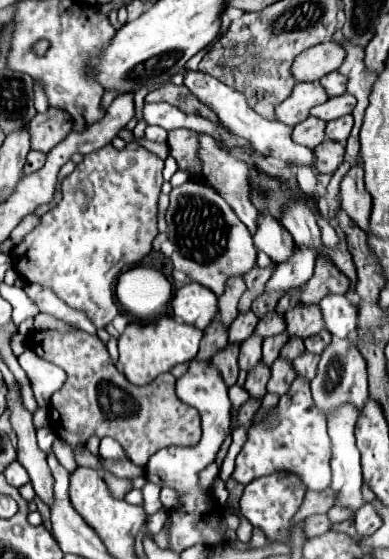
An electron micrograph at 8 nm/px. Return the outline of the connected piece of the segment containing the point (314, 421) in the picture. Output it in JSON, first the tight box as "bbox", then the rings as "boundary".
{"bbox":[234,375,330,491],"boundary":[[[302,375],[294,379],[290,391],[280,397],[276,417],[278,419],[272,419],[262,427],[258,425],[248,429],[248,441],[236,459],[234,479],[242,485],[248,485],[258,477],[288,471],[298,475],[310,491],[330,487],[330,439],[326,433],[326,419],[310,395],[308,379],[302,379]]]}

